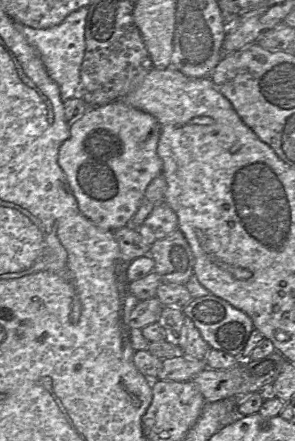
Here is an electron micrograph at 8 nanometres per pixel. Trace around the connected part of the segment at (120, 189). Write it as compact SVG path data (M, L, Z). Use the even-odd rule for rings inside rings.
M123 101L89 107L81 118L70 124L69 137L61 144L58 164L65 174L80 212L97 227L115 231L127 226L138 210L149 183L162 174L162 160L157 153L160 125L151 114Z

